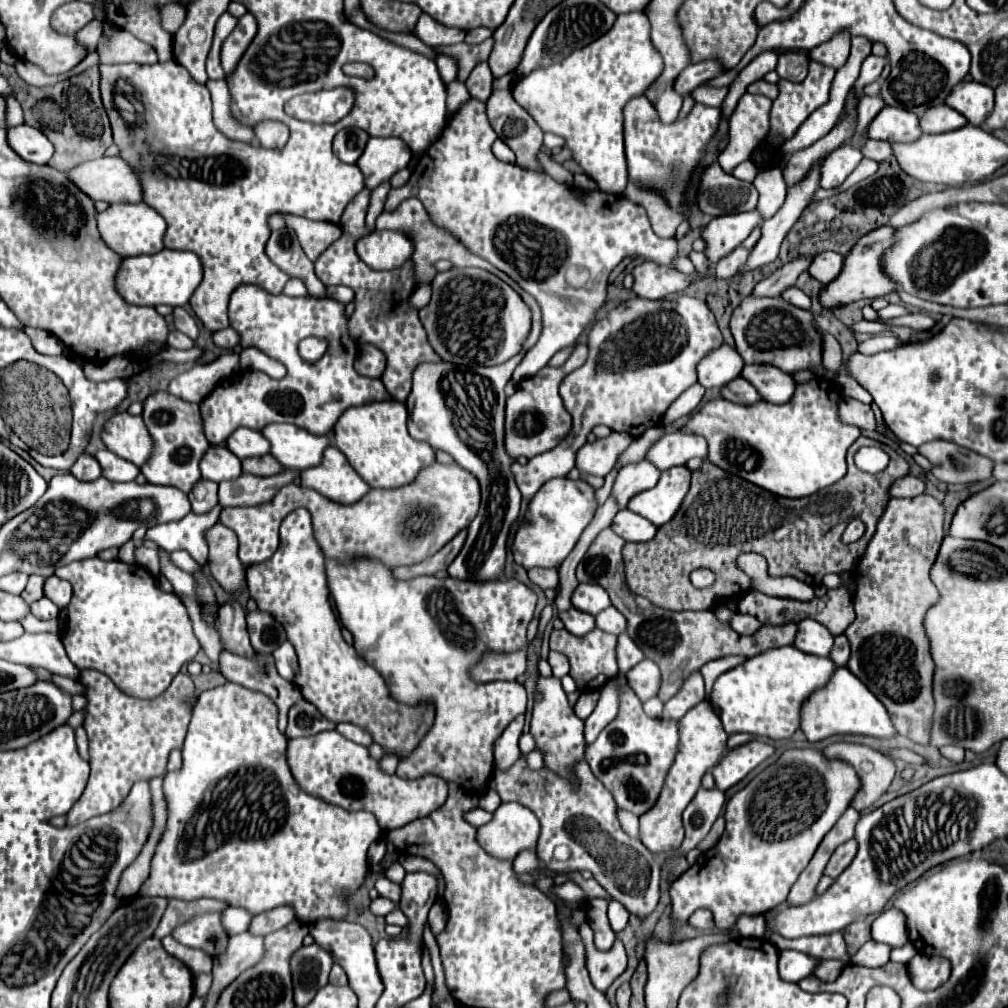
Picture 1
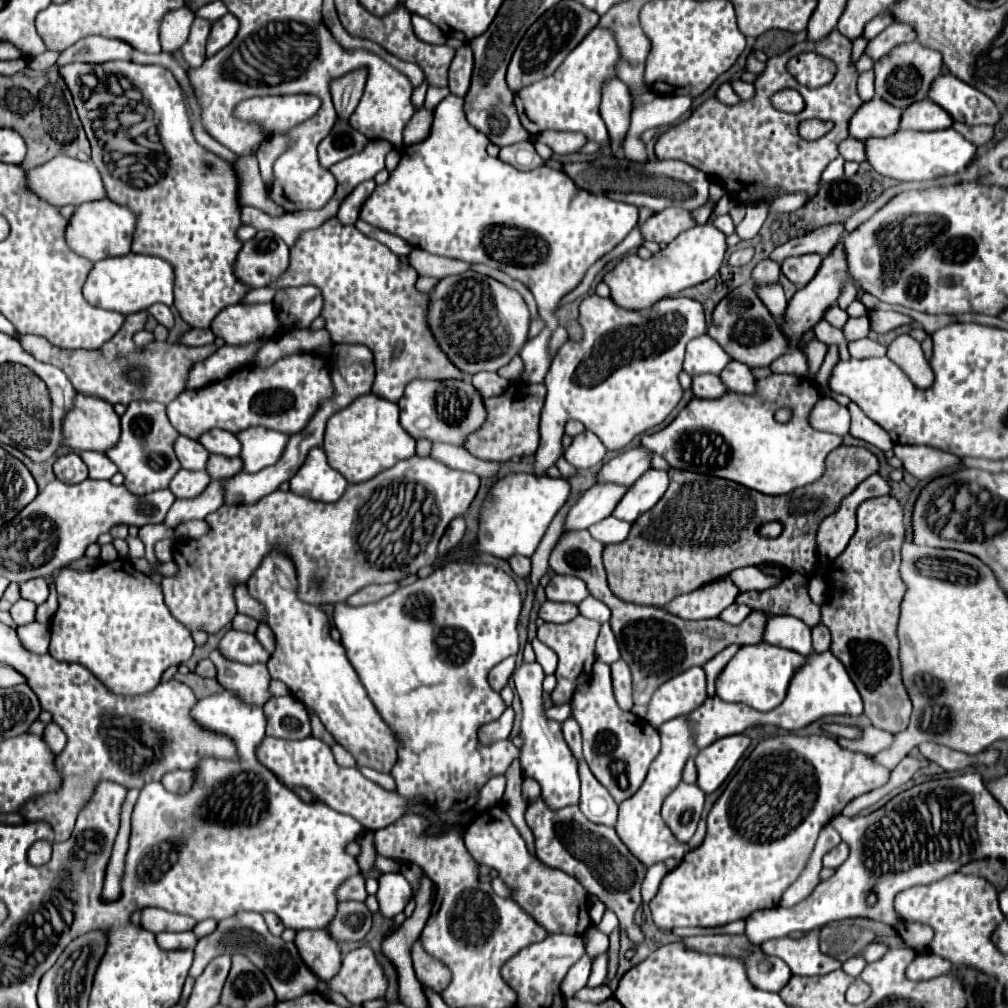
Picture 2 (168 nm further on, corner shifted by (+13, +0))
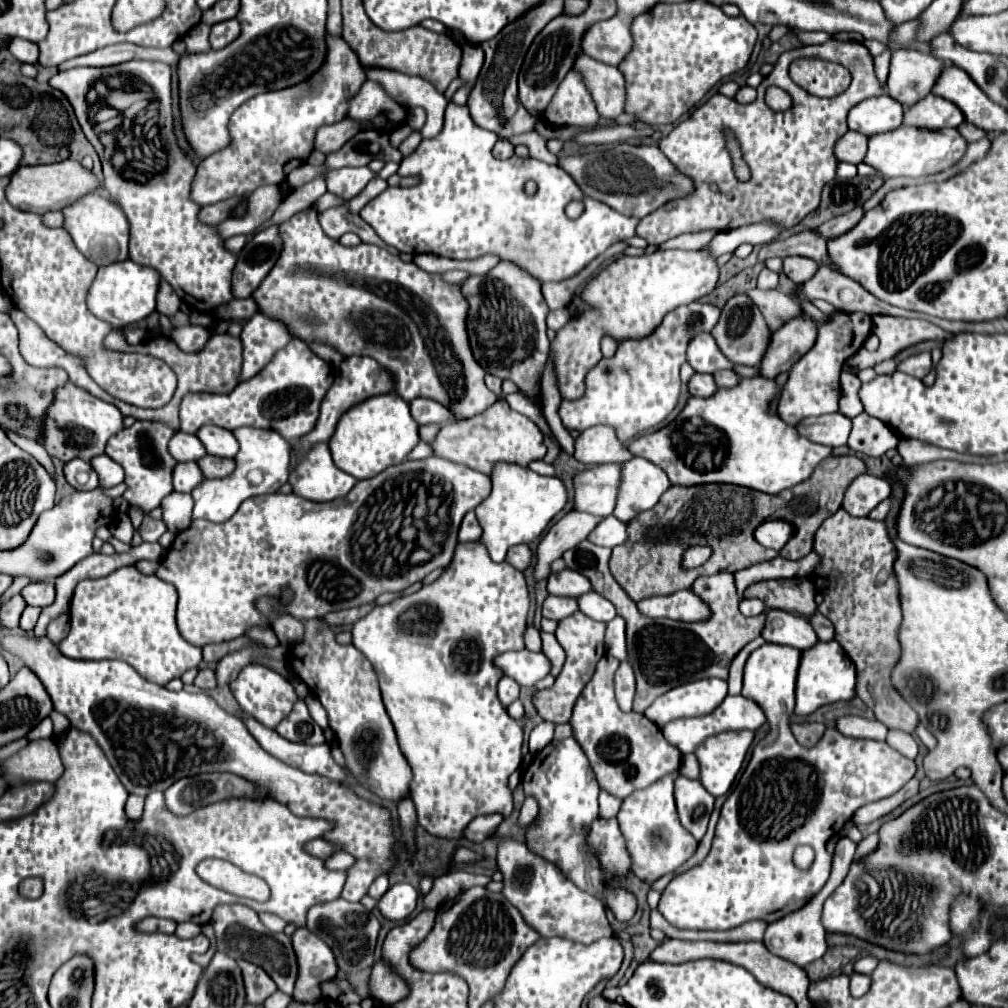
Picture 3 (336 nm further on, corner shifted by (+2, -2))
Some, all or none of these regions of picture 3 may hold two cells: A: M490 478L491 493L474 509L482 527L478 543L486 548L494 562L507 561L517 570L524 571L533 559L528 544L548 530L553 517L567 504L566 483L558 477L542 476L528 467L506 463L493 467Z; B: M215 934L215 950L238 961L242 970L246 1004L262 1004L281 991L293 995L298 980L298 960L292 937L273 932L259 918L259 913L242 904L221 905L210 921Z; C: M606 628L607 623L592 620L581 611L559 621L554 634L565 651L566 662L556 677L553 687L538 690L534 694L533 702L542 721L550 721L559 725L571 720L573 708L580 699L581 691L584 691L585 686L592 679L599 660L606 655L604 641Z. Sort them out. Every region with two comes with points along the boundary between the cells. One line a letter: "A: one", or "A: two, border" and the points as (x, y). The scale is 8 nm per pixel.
A: two, border (527, 545), (523, 543), (513, 545), (505, 554), (506, 560)
B: two, border (238, 961), (248, 960), (258, 965), (272, 980), (278, 990)
C: one

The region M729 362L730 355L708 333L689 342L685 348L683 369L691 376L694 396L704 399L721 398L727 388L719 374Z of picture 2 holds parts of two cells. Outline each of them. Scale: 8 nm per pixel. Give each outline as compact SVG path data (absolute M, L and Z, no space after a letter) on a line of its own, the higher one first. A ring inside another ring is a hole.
M706 333L686 345L683 369L691 377L707 373L719 375L729 362L730 355Z
M697 374L691 377L691 390L697 398L713 399L721 398L727 392L726 386L717 374Z

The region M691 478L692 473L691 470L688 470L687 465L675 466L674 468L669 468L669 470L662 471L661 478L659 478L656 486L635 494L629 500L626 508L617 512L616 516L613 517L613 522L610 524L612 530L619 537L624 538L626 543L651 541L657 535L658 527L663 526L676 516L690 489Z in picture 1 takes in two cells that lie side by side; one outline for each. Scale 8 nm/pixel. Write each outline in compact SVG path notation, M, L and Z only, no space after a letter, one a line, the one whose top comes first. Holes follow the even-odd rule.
M687 465L662 471L656 486L632 496L626 508L661 527L676 516L690 489L691 478Z
M628 508L620 509L613 517L613 522L610 525L615 534L624 538L626 543L649 542L655 538L658 529L653 522Z

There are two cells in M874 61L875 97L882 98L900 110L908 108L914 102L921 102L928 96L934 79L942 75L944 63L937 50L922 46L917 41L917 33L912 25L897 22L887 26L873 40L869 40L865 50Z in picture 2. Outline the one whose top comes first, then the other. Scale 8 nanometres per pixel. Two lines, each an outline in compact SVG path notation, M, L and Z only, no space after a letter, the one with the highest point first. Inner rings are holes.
M897 22L887 26L873 40L869 40L865 50L865 54L869 55L874 61L882 58L890 50L899 45L899 43L908 43L917 41L917 33L912 25L904 22Z
M918 41L899 43L882 58L875 61L873 71L875 76L875 97L882 98L900 110L908 108L914 102L921 102L928 96L934 79L942 75L944 63L937 50L922 46Z

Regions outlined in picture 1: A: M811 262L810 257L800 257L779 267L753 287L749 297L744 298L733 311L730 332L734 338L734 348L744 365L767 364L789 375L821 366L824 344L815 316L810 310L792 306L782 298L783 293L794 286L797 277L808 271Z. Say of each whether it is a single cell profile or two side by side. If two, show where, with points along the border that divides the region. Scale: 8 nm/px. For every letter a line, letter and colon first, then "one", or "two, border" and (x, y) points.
A: two, border (750, 296), (766, 296), (781, 297)

